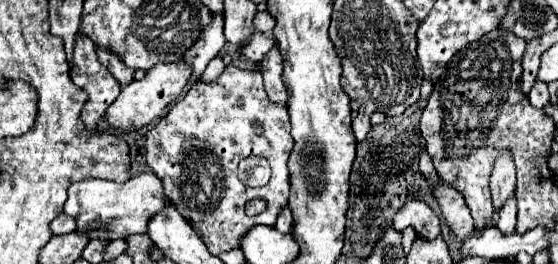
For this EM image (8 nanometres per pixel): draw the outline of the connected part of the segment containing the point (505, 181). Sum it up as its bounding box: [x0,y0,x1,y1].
[490,152,516,212]

